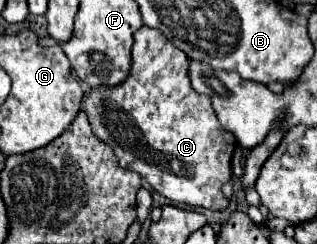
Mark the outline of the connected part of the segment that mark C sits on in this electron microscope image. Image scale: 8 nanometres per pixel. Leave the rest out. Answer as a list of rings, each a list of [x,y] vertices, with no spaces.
[[[139,28],[135,32],[133,44],[133,62],[129,76],[113,86],[99,86],[83,94],[81,110],[87,114],[93,134],[111,146],[119,166],[141,174],[141,178],[157,190],[161,196],[173,202],[185,202],[191,206],[205,206],[209,210],[223,210],[229,206],[229,200],[223,196],[221,186],[231,178],[231,156],[235,150],[233,134],[225,132],[215,116],[209,96],[197,94],[189,80],[189,58],[185,52],[169,44],[161,32],[155,28]]]

